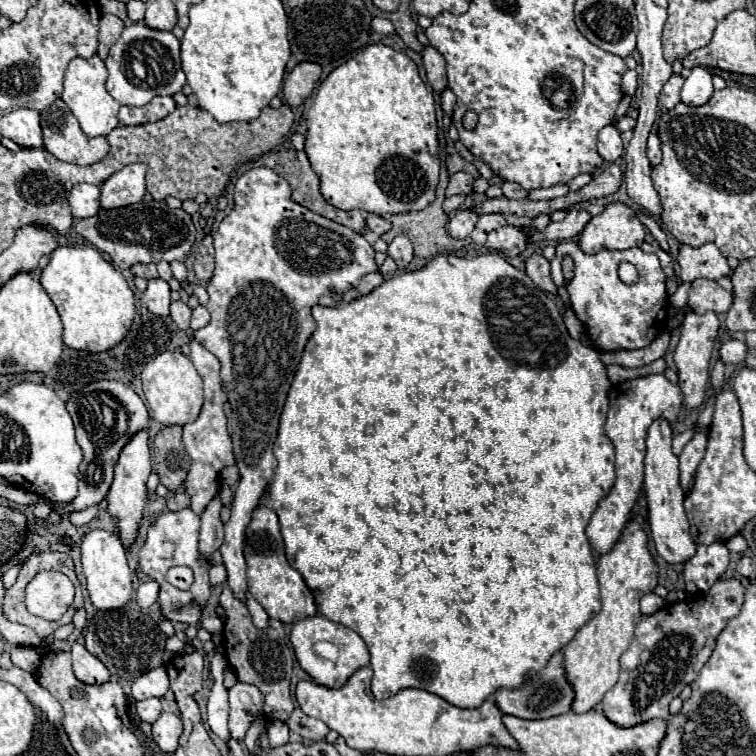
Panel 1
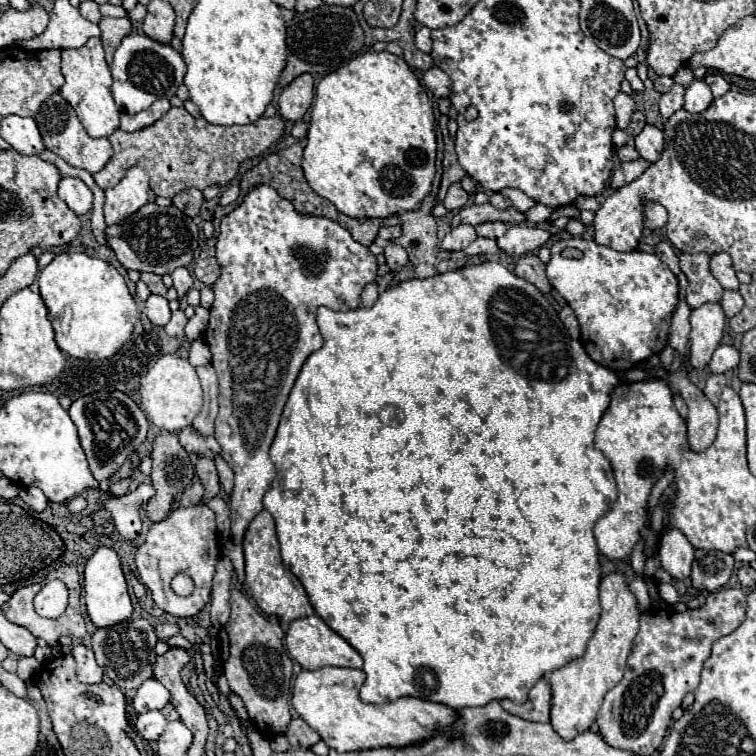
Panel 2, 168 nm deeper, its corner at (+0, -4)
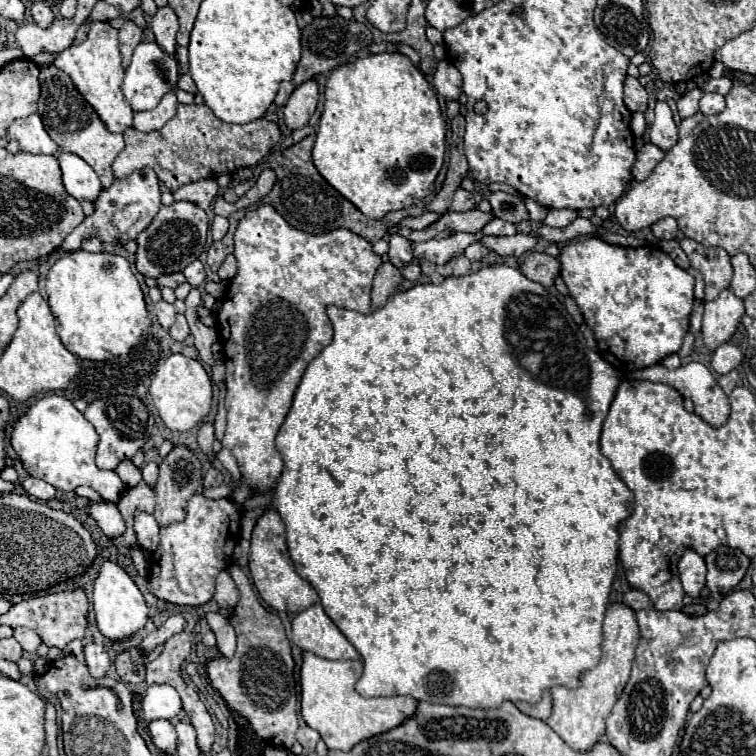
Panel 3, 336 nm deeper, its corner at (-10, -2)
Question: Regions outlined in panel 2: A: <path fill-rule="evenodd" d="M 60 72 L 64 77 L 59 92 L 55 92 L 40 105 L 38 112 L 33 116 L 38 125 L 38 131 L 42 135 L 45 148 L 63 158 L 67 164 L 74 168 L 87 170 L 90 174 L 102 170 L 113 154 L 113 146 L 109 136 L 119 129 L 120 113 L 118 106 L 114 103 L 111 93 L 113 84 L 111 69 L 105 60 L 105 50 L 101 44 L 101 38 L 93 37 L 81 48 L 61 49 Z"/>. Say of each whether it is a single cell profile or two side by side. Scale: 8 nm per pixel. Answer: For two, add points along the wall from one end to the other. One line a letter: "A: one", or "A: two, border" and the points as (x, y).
A: two, border (59, 92), (77, 113), (84, 129), (90, 135), (93, 137), (108, 137)

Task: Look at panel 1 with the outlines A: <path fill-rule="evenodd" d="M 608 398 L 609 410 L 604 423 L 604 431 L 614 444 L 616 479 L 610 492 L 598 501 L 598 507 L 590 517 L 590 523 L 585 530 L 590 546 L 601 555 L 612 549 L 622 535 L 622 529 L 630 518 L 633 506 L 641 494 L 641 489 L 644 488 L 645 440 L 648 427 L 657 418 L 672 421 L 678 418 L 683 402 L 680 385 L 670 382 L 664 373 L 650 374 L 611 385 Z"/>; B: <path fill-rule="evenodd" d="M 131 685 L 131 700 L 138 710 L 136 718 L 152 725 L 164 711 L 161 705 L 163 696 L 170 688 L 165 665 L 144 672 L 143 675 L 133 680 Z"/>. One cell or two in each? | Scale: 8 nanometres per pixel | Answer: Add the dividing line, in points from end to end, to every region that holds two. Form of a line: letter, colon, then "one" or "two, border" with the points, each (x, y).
A: one
B: two, border (162, 700), (157, 696), (150, 696), (133, 702)

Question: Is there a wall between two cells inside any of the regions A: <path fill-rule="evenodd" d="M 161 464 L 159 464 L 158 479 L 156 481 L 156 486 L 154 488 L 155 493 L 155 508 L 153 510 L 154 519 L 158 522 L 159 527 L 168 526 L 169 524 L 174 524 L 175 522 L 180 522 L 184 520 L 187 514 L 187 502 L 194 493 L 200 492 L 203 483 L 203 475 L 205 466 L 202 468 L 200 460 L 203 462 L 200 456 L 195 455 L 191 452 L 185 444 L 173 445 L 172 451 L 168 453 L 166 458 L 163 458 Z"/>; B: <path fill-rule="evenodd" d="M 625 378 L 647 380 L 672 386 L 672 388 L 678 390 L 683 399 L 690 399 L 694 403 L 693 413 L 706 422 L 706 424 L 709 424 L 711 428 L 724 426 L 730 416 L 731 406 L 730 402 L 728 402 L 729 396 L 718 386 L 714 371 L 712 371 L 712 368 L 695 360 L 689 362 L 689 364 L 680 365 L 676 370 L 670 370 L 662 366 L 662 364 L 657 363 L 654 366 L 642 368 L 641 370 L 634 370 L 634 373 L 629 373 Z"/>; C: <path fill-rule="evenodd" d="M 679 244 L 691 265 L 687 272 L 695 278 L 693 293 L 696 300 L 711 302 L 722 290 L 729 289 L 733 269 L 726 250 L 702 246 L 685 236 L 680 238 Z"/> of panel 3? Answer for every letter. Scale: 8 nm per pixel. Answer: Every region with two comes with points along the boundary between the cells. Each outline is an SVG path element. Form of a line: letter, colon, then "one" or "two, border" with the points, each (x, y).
A: one
B: one
C: two, border (691, 268), (696, 269), (702, 276), (705, 286), (703, 300)

